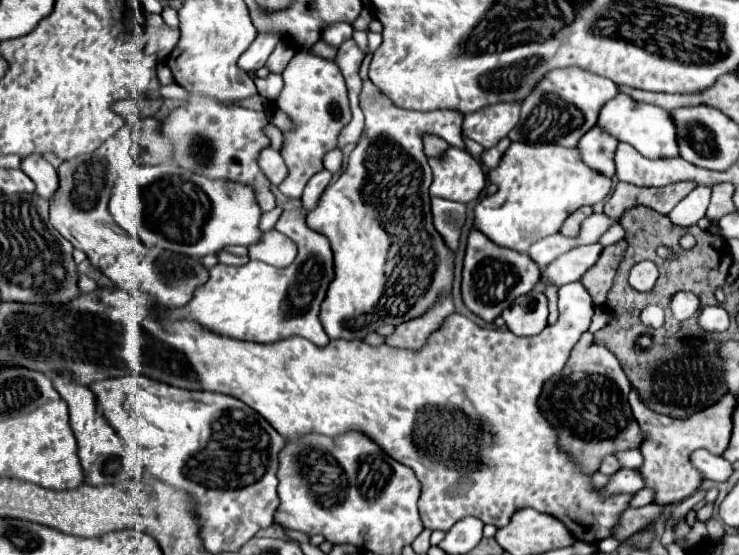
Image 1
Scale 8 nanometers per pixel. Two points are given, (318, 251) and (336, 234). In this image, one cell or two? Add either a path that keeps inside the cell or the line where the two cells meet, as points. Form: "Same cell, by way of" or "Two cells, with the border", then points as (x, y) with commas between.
Two cells, with the border (306, 213), (307, 226), (327, 237), (333, 253), (334, 278), (327, 288), (319, 314), (325, 331)

